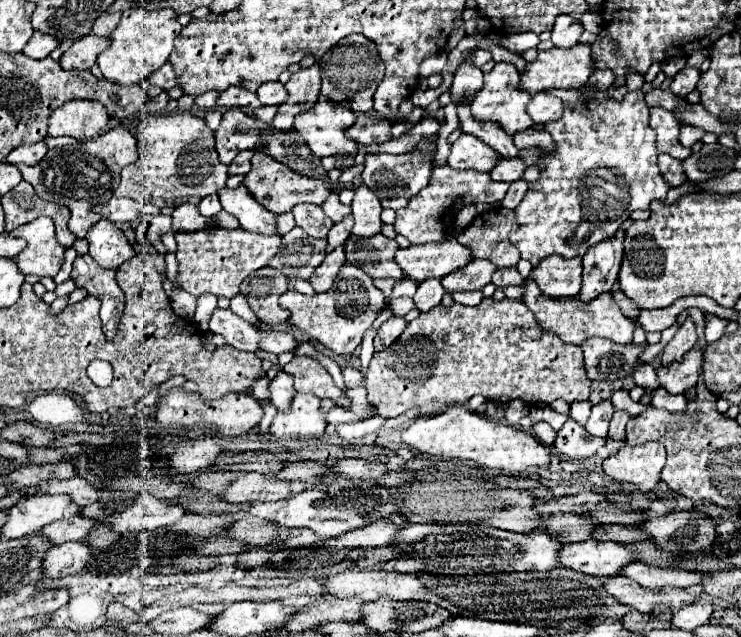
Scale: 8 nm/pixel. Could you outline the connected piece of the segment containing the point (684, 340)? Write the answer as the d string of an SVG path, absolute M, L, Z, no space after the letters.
M688 316L686 322L678 328L678 332L674 334L674 338L666 344L664 352L662 352L662 366L670 366L676 360L682 360L682 356L694 346L694 342L698 340L698 332L696 332L696 324L692 322L692 318Z

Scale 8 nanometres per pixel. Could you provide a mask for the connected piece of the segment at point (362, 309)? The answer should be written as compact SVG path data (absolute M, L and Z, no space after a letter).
M344 264L328 292L304 296L296 290L288 290L280 296L280 306L290 310L290 324L302 330L308 338L318 340L334 354L352 354L362 342L362 334L372 326L378 312L386 306L386 300L366 272L352 264Z

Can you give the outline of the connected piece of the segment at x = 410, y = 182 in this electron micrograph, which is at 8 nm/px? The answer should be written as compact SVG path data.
M366 154L364 160L364 170L362 170L362 180L364 184L374 190L374 194L378 196L380 204L384 208L392 208L398 210L404 204L408 204L408 200L412 196L416 196L416 192L420 192L428 180L430 180L430 160L428 156L416 156L416 154Z

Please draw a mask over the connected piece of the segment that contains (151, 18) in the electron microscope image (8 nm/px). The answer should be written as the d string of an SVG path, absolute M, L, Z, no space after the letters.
M132 8L122 14L118 28L110 34L112 44L98 58L100 70L104 78L118 84L134 84L146 80L152 72L156 72L172 54L174 38L180 34L182 26L178 22L178 14L172 8L164 10L148 10L148 8Z

